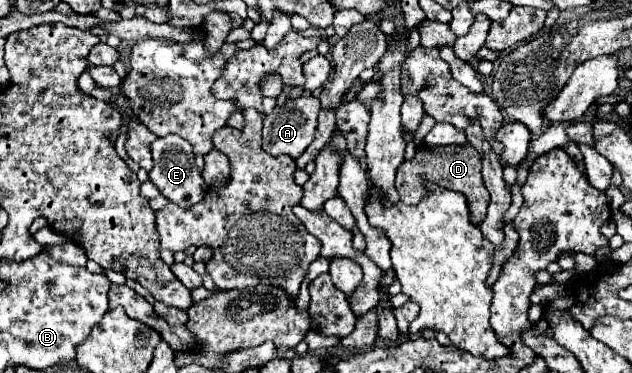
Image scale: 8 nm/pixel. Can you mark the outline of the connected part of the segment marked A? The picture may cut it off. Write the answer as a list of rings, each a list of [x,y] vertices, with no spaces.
[[[297,98],[293,104],[297,106],[293,106],[289,112],[273,110],[265,116],[263,148],[273,156],[289,154],[291,158],[299,158],[315,138],[319,100]]]

